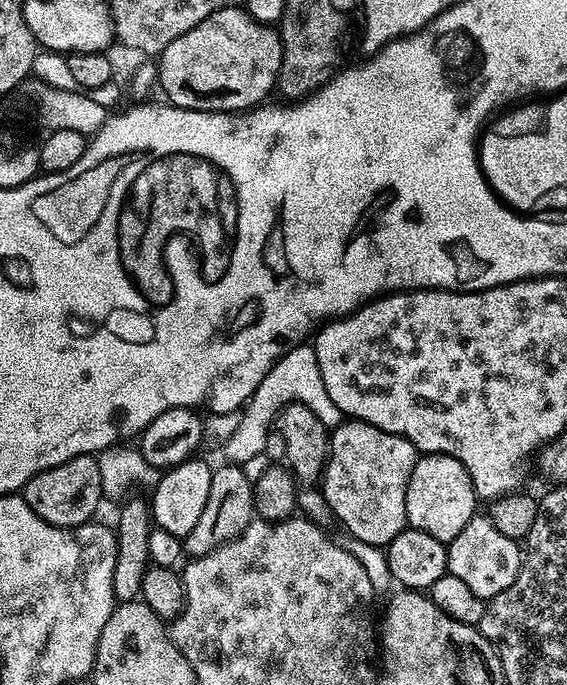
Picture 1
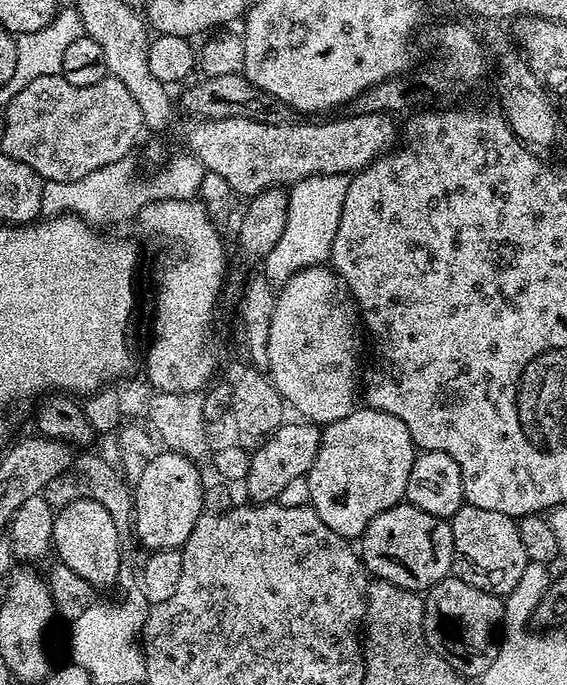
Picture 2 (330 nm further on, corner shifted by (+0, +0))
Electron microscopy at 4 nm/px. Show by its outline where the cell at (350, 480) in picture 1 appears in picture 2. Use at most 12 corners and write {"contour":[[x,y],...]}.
{"contour":[[357,407],[321,431],[310,506],[359,538],[405,499],[418,449]]}

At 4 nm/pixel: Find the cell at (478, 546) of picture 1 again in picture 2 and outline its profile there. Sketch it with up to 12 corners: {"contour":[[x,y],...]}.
{"contour":[[450,517],[455,575],[498,597],[530,562],[513,517]]}

